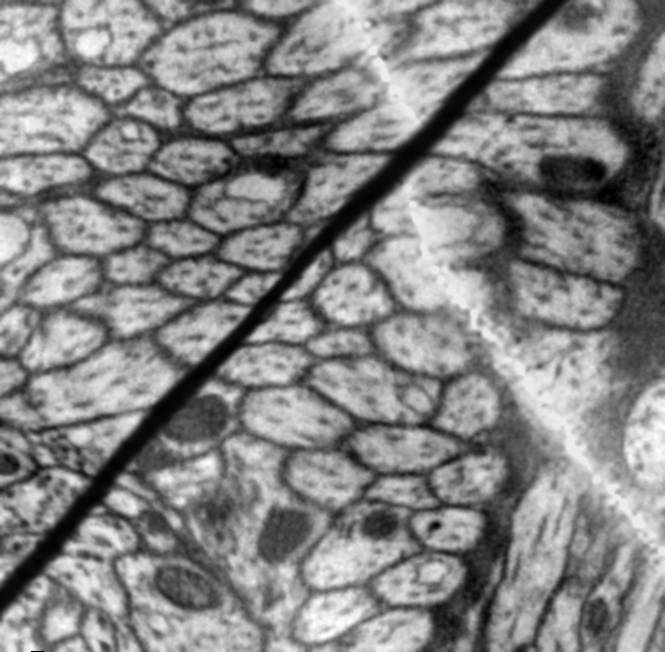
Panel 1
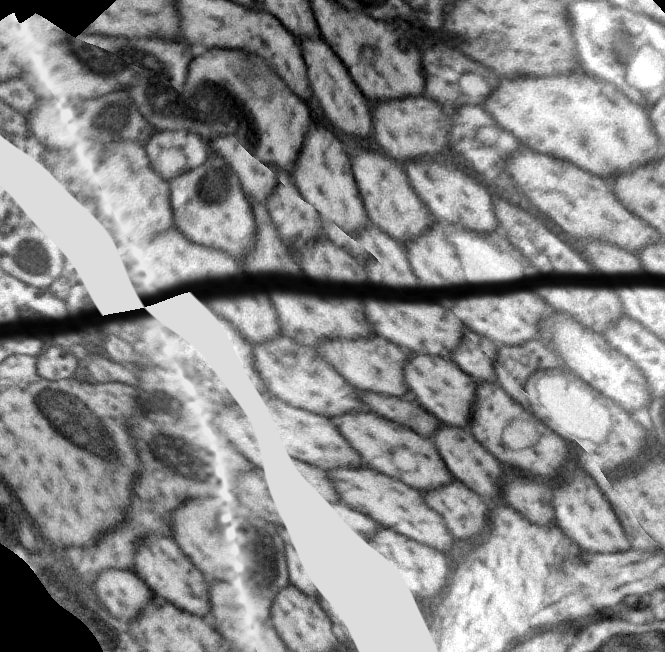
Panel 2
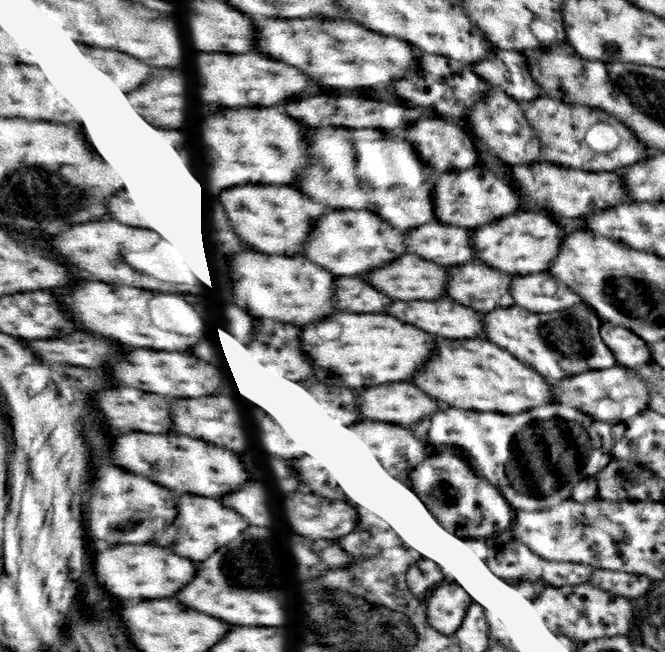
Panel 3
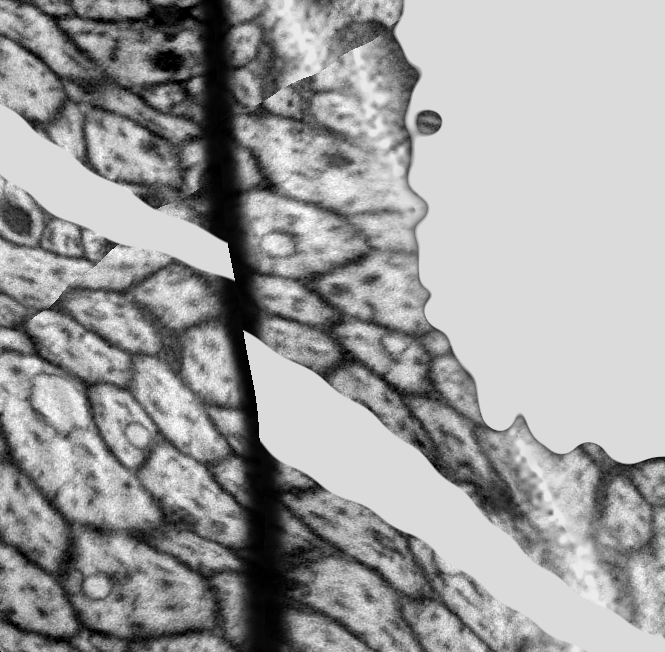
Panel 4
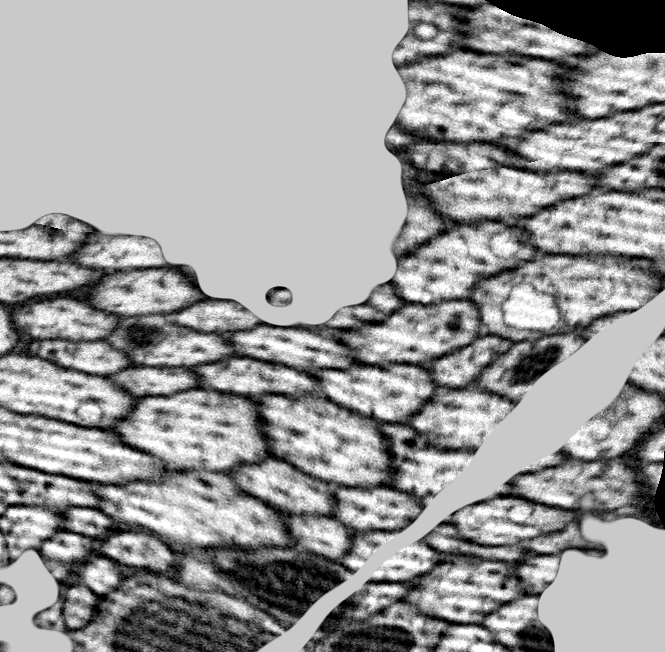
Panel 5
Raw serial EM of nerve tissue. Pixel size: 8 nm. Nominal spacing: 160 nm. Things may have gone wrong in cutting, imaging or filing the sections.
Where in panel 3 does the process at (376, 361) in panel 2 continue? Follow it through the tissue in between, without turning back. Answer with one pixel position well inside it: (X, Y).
(270, 361)

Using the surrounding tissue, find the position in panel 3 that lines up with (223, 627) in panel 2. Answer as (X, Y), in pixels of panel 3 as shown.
(214, 648)

